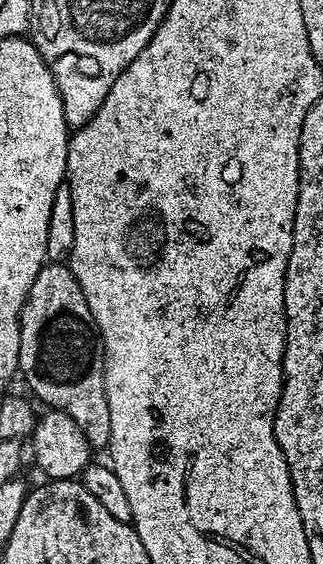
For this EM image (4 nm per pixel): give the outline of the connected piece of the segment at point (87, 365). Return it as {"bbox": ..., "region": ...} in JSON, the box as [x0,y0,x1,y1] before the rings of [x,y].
{"bbox":[21,260,113,447],"region":[[[54,260],[41,268],[23,309],[23,339],[21,340],[21,374],[27,377],[31,390],[44,402],[44,407],[63,410],[85,432],[92,447],[106,447],[111,441],[113,420],[107,399],[107,349],[99,335],[99,325],[85,300],[85,292],[70,265]]]}

